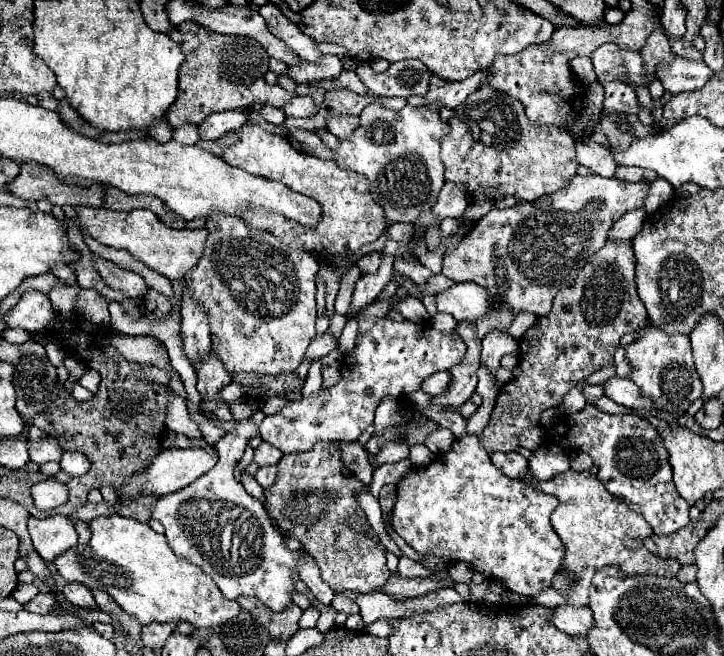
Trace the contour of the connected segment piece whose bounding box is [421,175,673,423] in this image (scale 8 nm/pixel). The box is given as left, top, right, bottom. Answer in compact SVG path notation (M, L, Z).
M577 175L577 179L573 179L573 183L569 187L563 187L561 191L557 191L553 195L545 195L545 197L537 199L535 203L517 203L517 205L505 207L505 209L491 209L483 219L473 223L473 227L459 241L455 251L451 249L451 251L445 253L443 275L453 279L453 281L475 281L475 283L479 283L481 287L485 287L489 291L495 305L493 305L493 311L489 315L485 315L479 323L475 323L475 325L459 323L457 325L455 331L467 343L467 353L465 353L463 361L449 371L449 375L451 375L449 387L441 395L431 397L431 407L427 407L421 413L439 423L439 419L441 419L439 409L463 405L471 397L471 393L475 391L475 385L477 385L475 373L479 369L479 351L481 351L479 341L483 339L483 335L487 335L489 331L495 331L495 329L507 331L509 325L511 325L511 319L513 319L511 311L529 311L537 317L547 315L551 311L551 301L553 301L555 293L563 287L573 285L577 273L587 263L587 259L591 259L593 253L599 251L607 243L607 231L611 229L611 223L615 223L627 211L643 209L643 205L645 205L647 213L655 213L671 197L673 197L673 187L661 177L652 182L649 188L647 181L629 183L629 181L619 181L615 177L605 179L605 177L599 177L599 175L589 175L589 177Z

